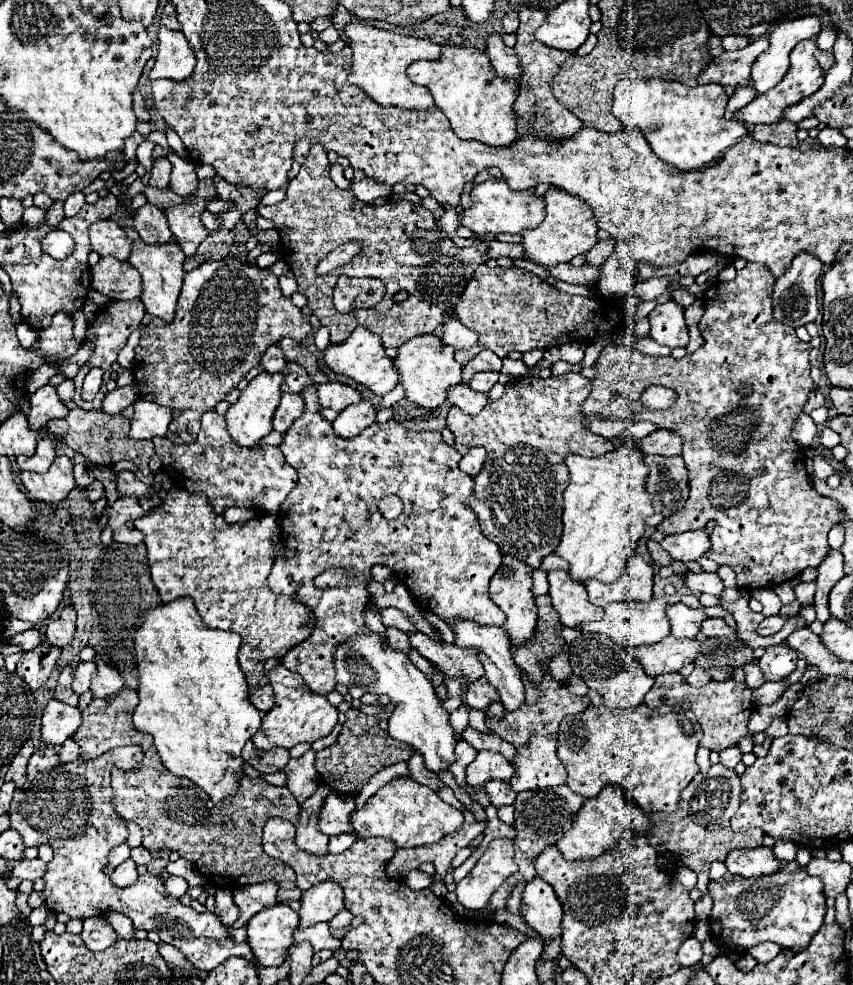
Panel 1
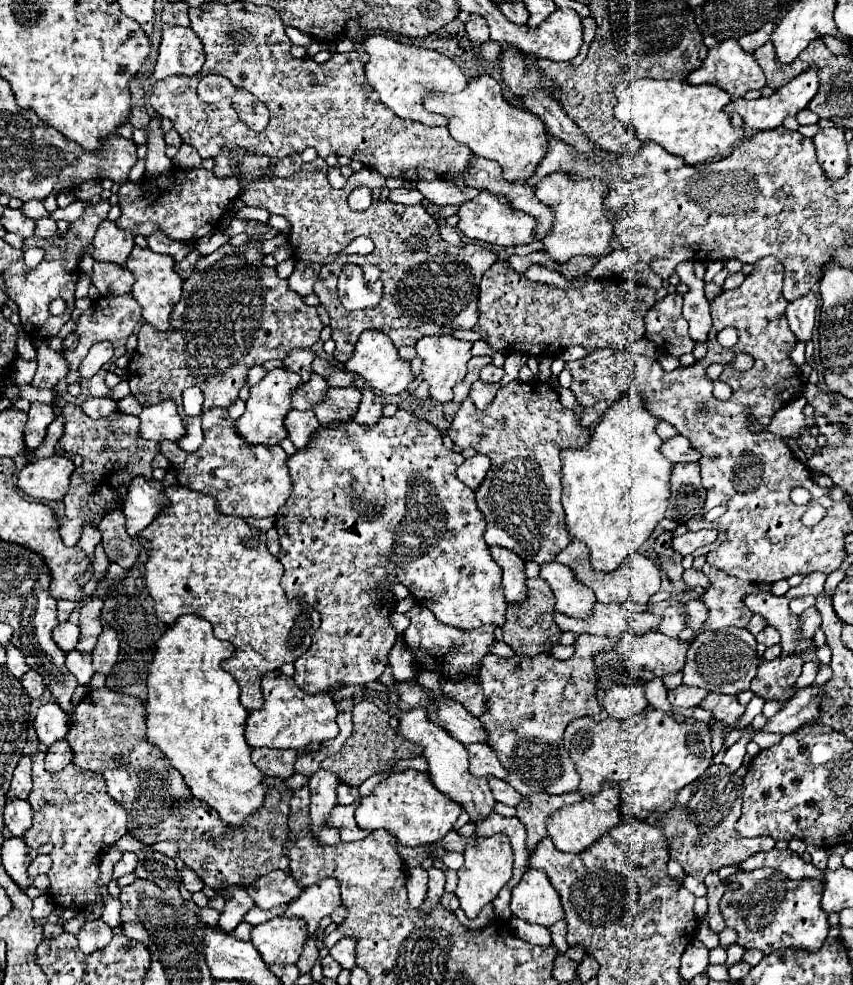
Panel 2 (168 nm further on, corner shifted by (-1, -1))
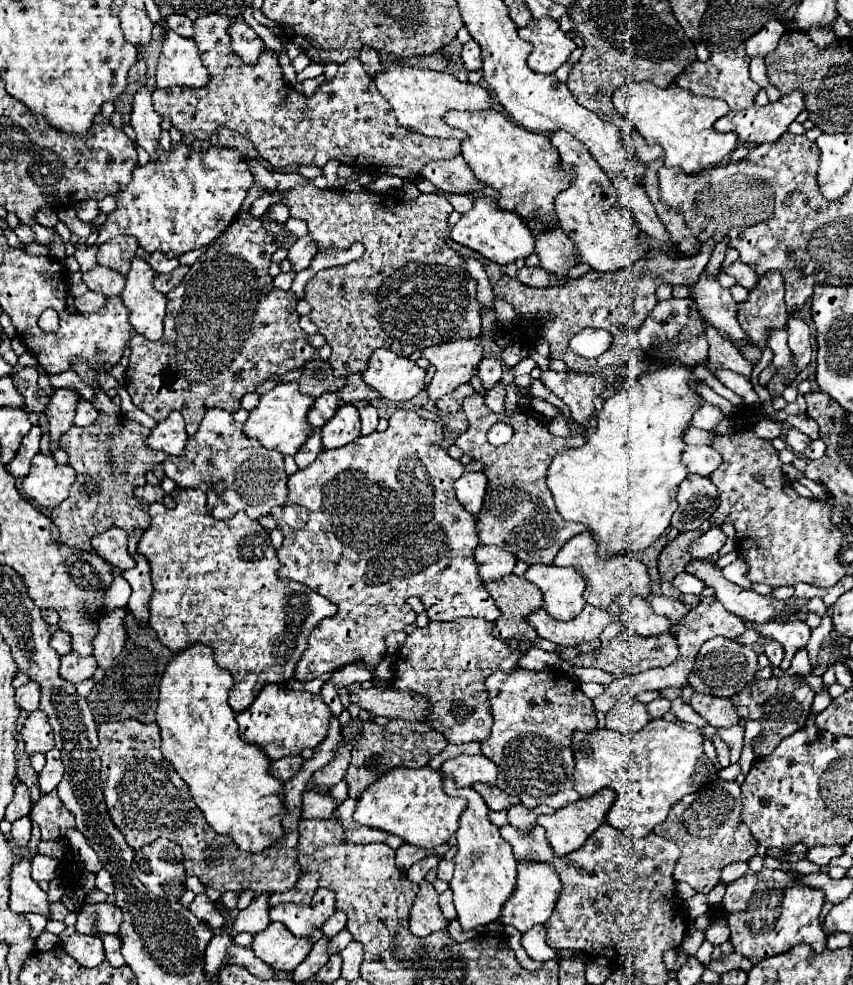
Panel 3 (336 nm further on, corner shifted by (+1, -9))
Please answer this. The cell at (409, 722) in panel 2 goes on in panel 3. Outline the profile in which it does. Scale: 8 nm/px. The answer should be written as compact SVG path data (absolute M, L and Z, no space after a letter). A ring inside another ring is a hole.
M442 773L442 787L448 795L464 797L468 801L466 811L460 817L460 827L456 831L458 837L458 853L452 859L456 865L454 877L450 881L450 889L454 891L454 905L458 913L458 921L462 929L476 929L478 925L488 925L500 917L502 905L510 897L516 887L516 865L518 861L512 855L512 847L508 841L500 837L498 827L488 819L490 809L478 791L472 787L456 787L454 777Z

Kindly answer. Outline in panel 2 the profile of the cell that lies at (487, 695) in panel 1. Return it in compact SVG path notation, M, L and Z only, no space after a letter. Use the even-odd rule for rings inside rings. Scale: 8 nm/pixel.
M580 635L574 647L576 653L568 661L558 661L550 653L512 659L490 653L480 663L480 683L488 701L488 711L480 721L488 731L488 745L508 771L506 781L522 795L564 795L578 791L576 765L564 749L562 735L576 717L600 721L594 655L614 649L614 641L596 635Z

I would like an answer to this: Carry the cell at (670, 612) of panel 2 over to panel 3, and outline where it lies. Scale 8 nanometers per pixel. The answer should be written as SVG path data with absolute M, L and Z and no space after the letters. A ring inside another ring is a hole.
M618 595L614 601L624 609L624 613L620 615L620 621L624 625L636 629L638 635L652 637L652 635L660 635L660 633L670 629L668 619L656 615L648 601L638 599L636 595L632 595L632 597L630 595Z

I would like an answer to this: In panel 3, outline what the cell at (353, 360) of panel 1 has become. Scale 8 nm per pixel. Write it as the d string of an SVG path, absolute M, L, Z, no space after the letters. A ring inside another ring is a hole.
M376 349L362 379L388 401L408 401L424 389L426 371L390 349Z

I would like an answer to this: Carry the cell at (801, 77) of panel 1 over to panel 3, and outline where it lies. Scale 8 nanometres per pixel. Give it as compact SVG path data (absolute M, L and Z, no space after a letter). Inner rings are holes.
M792 91L764 107L752 105L744 111L730 111L714 123L714 129L724 133L734 131L740 141L760 145L776 141L786 133L788 125L800 115L800 111L804 111L804 95L802 91Z

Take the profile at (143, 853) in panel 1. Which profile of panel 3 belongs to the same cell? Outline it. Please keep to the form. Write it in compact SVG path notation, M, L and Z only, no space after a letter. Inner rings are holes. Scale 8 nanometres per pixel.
M102 869L102 871L98 871L96 873L96 887L100 889L100 891L104 891L104 893L114 893L114 879L112 879L112 875L106 871L106 869Z

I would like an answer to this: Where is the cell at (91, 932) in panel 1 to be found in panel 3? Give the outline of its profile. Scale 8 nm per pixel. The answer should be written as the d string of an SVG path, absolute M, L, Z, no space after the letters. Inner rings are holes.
M74 933L62 943L62 947L68 955L72 955L84 967L94 967L104 961L104 947L100 937Z

